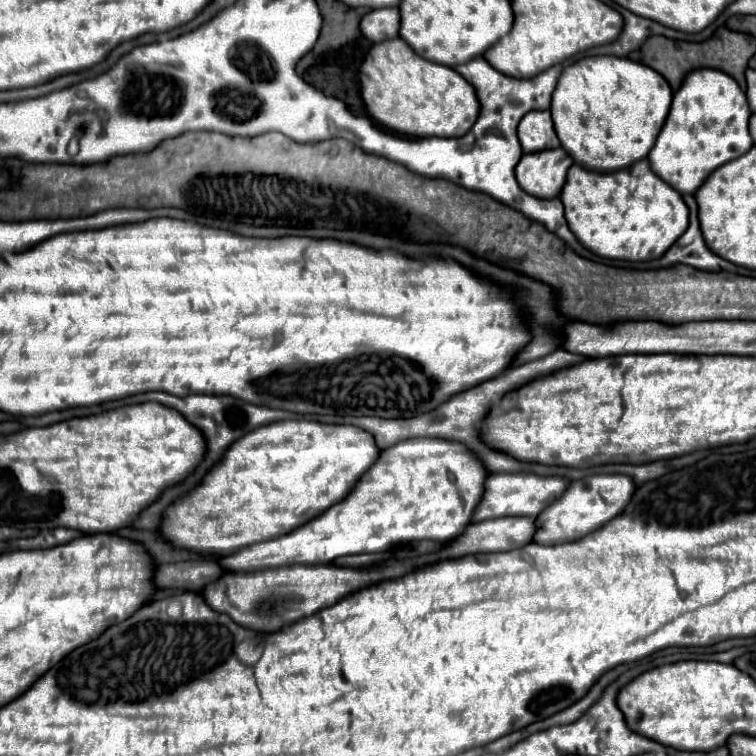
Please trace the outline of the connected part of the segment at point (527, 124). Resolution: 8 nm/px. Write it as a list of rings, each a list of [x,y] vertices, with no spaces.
[[[533,110],[525,114],[517,126],[517,136],[523,152],[539,152],[559,146],[549,110]]]

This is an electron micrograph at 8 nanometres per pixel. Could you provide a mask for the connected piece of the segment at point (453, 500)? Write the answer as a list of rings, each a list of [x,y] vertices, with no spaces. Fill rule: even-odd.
[[[409,438],[383,450],[377,462],[359,478],[349,498],[337,502],[327,512],[317,516],[313,522],[299,526],[299,530],[293,530],[269,542],[259,542],[257,546],[247,546],[245,550],[221,558],[221,566],[227,566],[233,572],[255,572],[289,564],[329,564],[339,556],[387,552],[395,544],[411,540],[445,542],[463,534],[465,528],[473,522],[477,504],[485,494],[487,478],[489,470],[479,460],[479,456],[471,452],[463,442],[445,442],[445,438]]]

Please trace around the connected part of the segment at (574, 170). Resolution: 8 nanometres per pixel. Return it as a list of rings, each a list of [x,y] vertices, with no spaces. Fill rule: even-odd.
[[[647,160],[617,172],[593,172],[573,164],[559,198],[577,240],[603,258],[631,262],[661,258],[689,226],[689,208],[681,194],[657,178]]]

